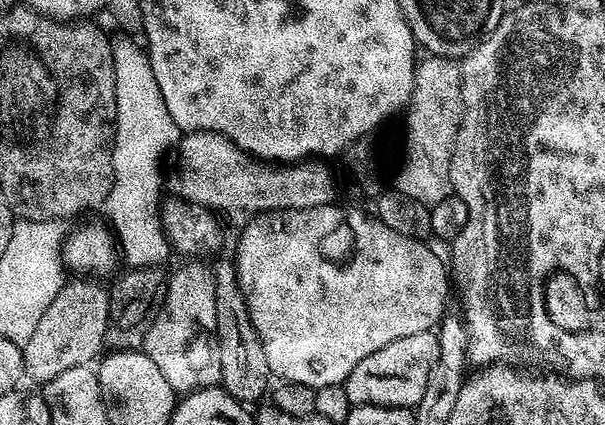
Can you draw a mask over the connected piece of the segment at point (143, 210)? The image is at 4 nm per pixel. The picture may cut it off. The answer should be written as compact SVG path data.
M116 40L113 50L116 86L117 130L113 144L113 184L106 199L109 225L117 238L127 265L157 267L170 255L160 213L160 158L181 141L182 131L164 104L163 94L152 72L149 55L128 40Z

